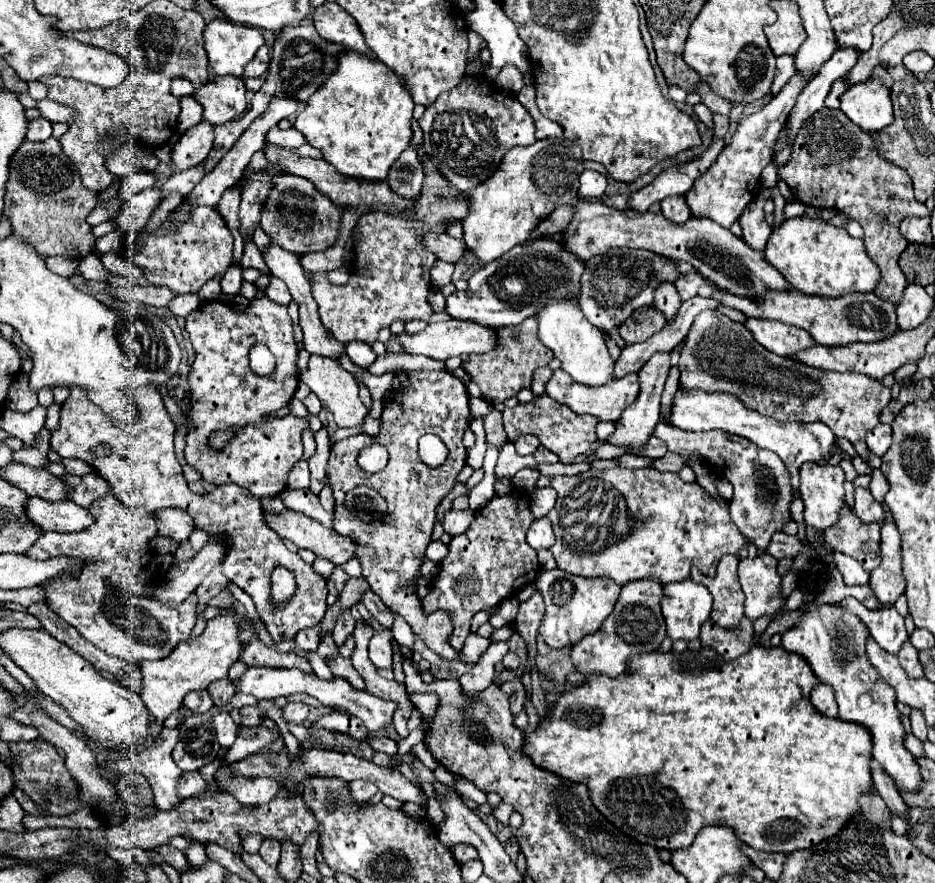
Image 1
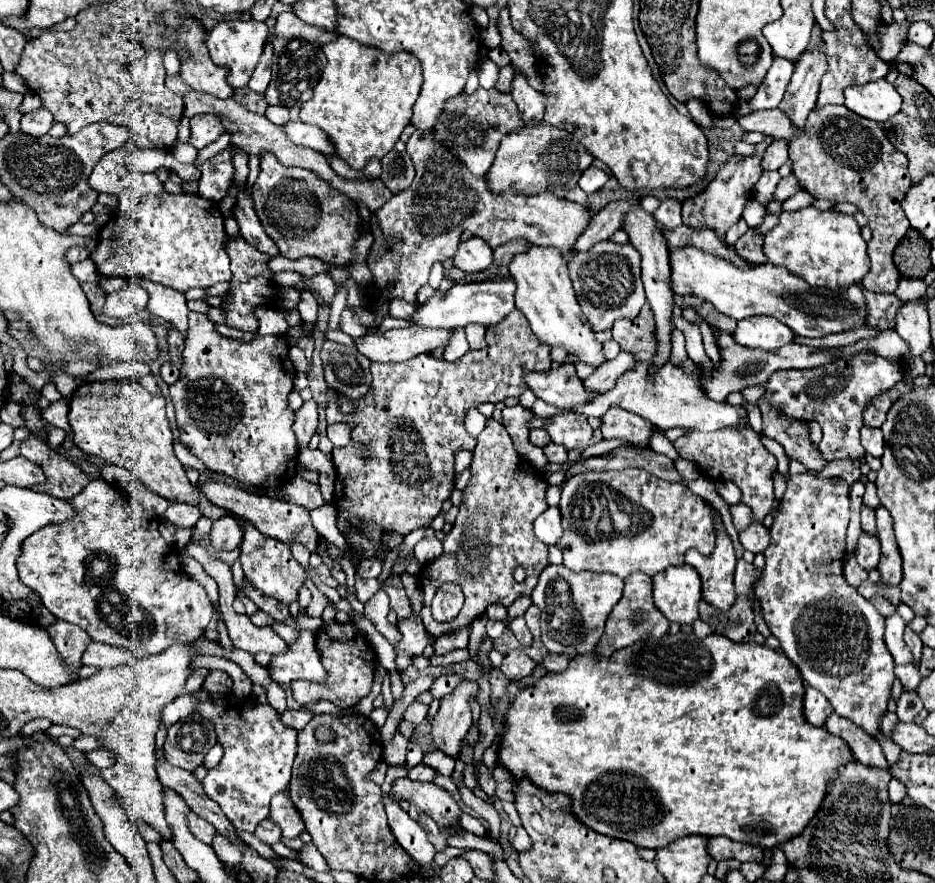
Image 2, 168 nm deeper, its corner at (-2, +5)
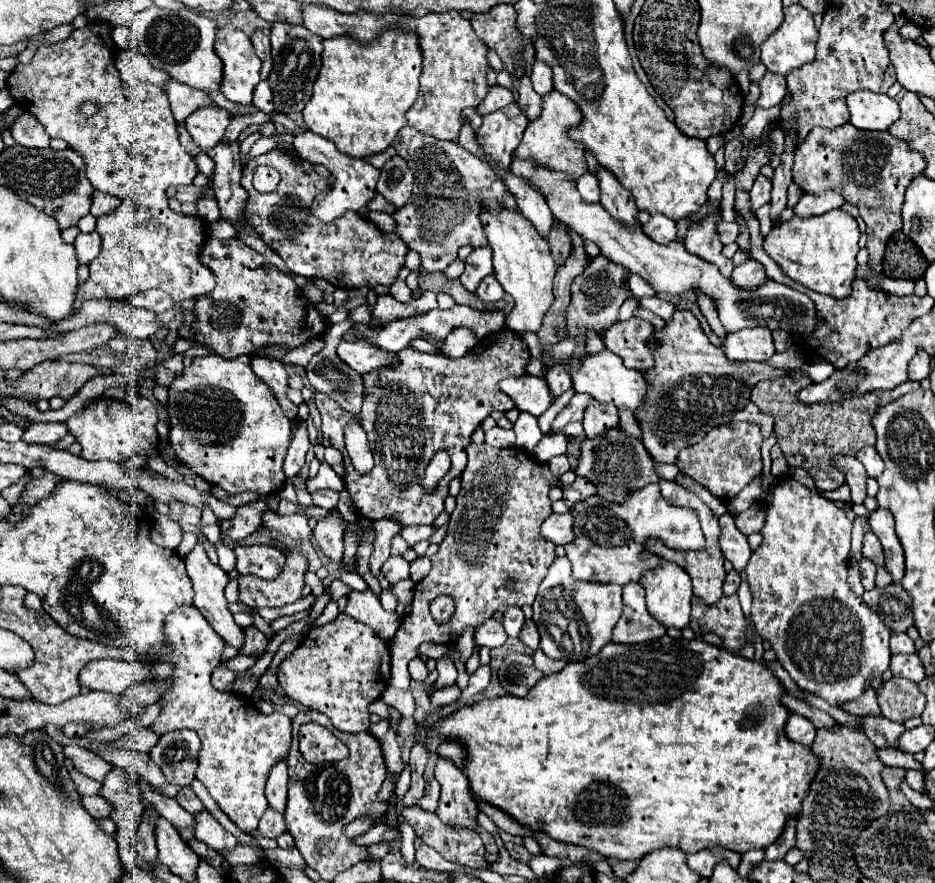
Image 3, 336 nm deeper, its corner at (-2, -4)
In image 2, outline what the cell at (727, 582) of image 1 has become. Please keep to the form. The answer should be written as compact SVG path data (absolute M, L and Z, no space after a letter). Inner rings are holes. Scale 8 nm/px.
M716 527L716 549L712 557L704 557L698 551L688 551L686 563L692 565L702 577L704 601L720 611L728 611L734 601L734 567L736 551L724 527Z

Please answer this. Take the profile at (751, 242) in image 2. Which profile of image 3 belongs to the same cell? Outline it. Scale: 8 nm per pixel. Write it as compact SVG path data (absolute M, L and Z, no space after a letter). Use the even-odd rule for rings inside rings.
M746 260L744 264L736 266L732 272L732 284L736 288L742 290L752 290L758 288L766 282L766 274L764 274L764 266L756 260Z

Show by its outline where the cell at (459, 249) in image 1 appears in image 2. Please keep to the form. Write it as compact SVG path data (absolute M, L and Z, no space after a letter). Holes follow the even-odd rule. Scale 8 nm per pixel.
M470 237L468 241L460 241L456 257L452 257L454 267L474 273L474 271L482 271L492 263L492 249L488 247L488 243L480 237Z

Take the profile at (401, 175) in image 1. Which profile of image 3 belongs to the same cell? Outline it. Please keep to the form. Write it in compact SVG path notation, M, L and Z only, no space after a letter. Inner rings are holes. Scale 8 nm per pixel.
M400 156L388 160L380 170L378 192L396 208L402 208L408 202L408 198L412 196L412 186L414 174Z

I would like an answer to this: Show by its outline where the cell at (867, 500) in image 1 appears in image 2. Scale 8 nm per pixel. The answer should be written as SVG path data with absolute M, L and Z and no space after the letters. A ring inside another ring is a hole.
M862 505L862 529L868 533L876 533L876 509Z

